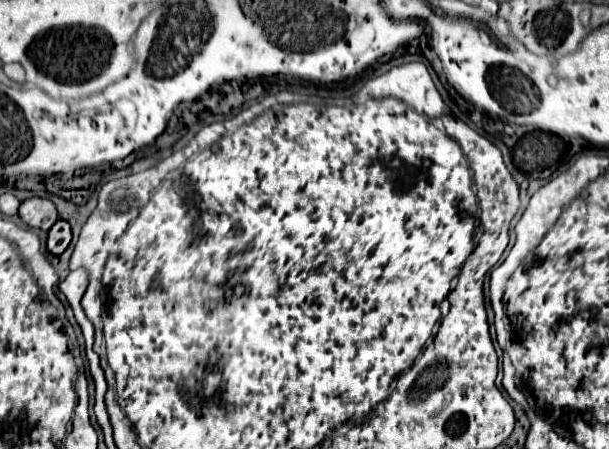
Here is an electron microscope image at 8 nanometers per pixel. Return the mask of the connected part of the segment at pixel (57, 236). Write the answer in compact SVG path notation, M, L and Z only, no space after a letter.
M60 220L60 222L54 224L52 230L48 232L48 250L50 250L52 254L62 254L62 252L68 248L70 238L72 238L72 234L70 234L68 224L64 224L64 222Z

